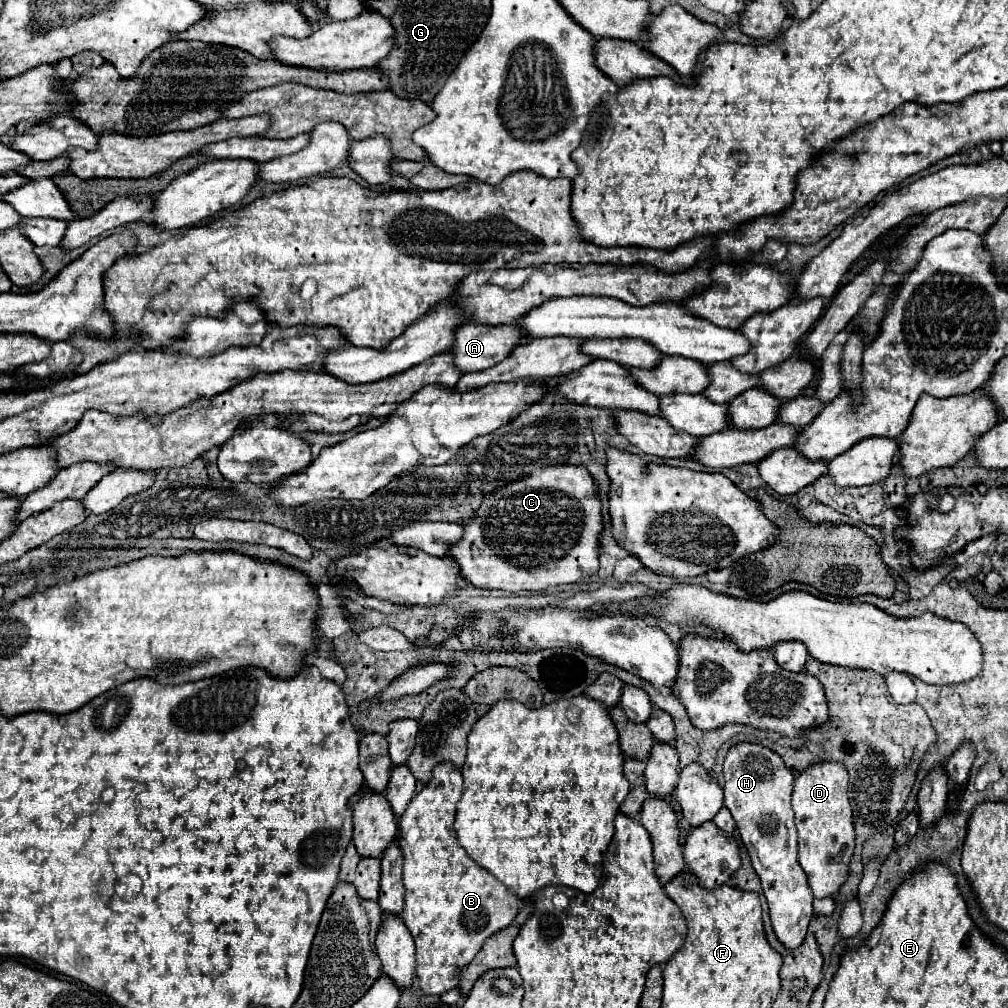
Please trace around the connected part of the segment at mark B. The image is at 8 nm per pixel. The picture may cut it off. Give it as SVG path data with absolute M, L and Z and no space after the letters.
M450 763L436 765L430 783L410 801L408 809L398 819L398 835L400 835L398 843L404 855L402 883L406 887L402 919L416 941L416 975L420 989L428 995L442 995L458 987L464 967L470 965L470 961L476 957L476 953L482 949L484 941L490 935L506 929L514 921L520 905L514 893L510 893L504 885L500 885L496 877L490 875L486 869L476 865L466 855L466 851L456 843L454 815L460 797L462 797L460 769Z

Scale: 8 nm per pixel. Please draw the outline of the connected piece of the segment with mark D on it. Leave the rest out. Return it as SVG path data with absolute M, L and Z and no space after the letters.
M816 763L796 775L792 809L798 829L798 861L808 875L816 899L834 897L850 877L850 859L856 847L852 809L848 801L848 773L842 763Z

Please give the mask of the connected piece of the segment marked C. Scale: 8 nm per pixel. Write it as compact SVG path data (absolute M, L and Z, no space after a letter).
M552 465L536 469L532 475L484 495L472 521L464 521L464 537L450 549L450 557L454 557L460 565L464 579L476 587L542 591L562 583L576 583L598 573L602 529L602 501L590 471L582 465Z

